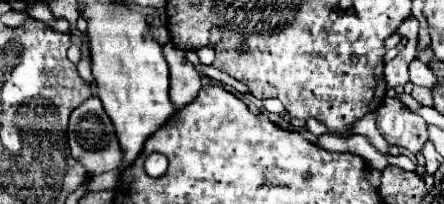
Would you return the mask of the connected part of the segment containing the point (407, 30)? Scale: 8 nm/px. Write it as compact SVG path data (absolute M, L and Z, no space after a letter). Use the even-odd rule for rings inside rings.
M409 16L409 18L405 18L403 26L397 28L397 34L405 36L409 40L409 44L415 48L415 44L417 44L417 30L419 30L419 22L413 16Z

